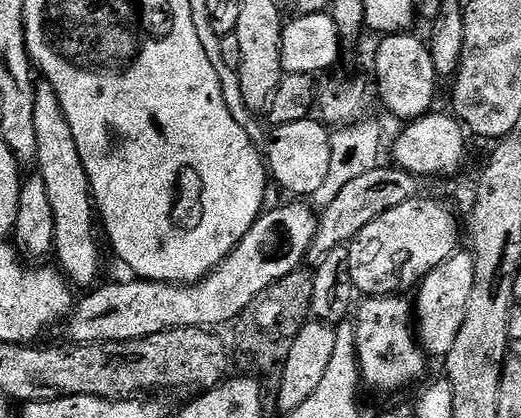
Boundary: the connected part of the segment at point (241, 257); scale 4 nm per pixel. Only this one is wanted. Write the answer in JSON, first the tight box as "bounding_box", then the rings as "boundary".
{"bounding_box":[67,203,318,344],"boundary":[[[281,203],[272,208],[273,212],[261,212],[234,251],[210,275],[194,284],[163,284],[157,280],[128,278],[125,284],[101,283],[93,287],[89,296],[75,301],[67,317],[67,339],[74,344],[130,342],[175,328],[212,330],[217,327],[215,324],[231,325],[256,296],[304,264],[304,255],[314,242],[318,216],[304,205],[307,203],[292,203],[296,204]]]}

